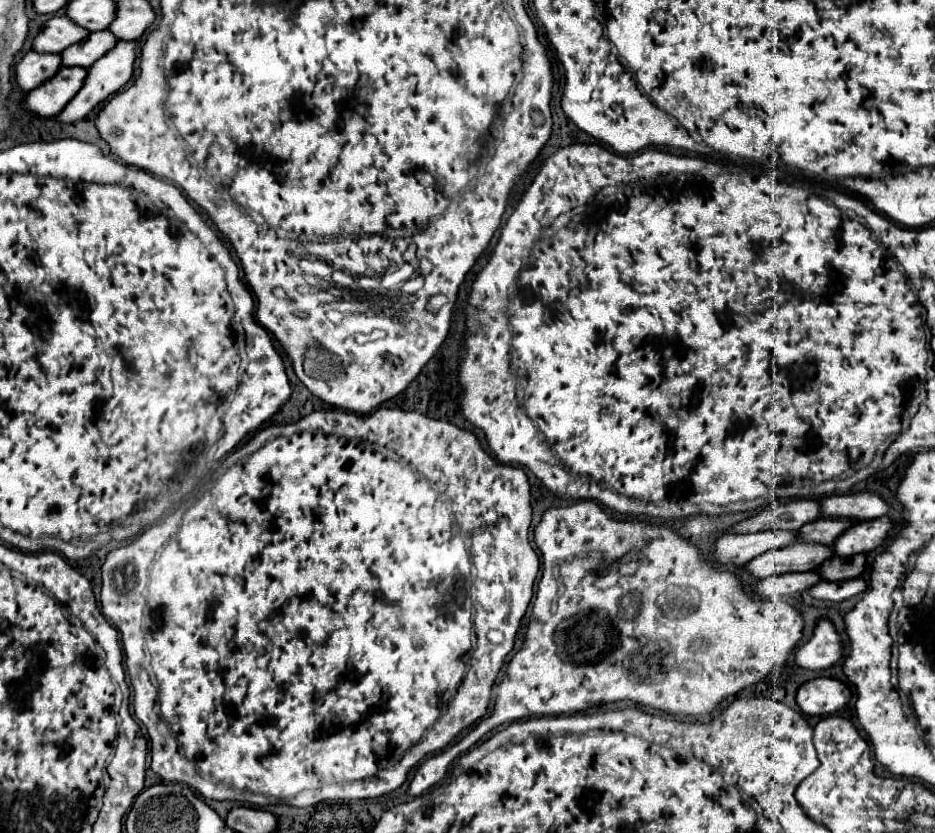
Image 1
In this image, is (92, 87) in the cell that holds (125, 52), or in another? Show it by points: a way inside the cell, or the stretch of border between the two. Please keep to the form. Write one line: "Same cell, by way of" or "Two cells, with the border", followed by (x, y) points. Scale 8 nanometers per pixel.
Same cell, by way of (105, 67)

